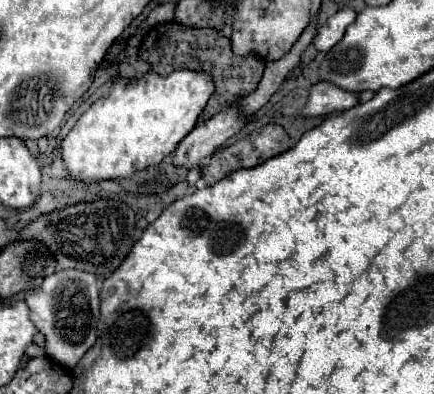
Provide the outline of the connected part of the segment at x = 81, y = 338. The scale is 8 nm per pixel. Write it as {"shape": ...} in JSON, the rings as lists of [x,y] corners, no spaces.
{"shape":[[[57,269],[47,275],[41,287],[25,291],[25,303],[31,311],[31,321],[45,337],[45,351],[57,365],[71,371],[79,359],[93,347],[99,321],[99,287],[97,277],[85,271]]]}

